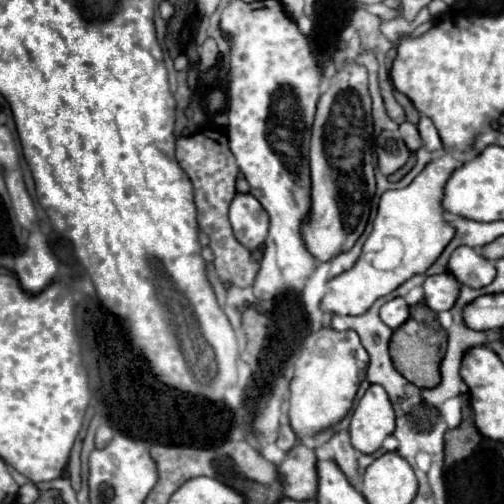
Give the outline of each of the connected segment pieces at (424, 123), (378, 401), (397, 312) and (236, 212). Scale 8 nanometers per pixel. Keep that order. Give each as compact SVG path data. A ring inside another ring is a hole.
M421 116L417 128L419 128L419 134L421 134L421 138L423 138L423 144L425 144L425 148L427 148L429 152L439 152L439 150L443 150L443 142L441 142L441 138L439 138L439 132L437 132L435 124L433 124L427 116Z
M373 384L365 396L359 400L351 424L351 444L355 450L363 454L373 454L381 448L383 440L395 430L395 414L391 408L391 402L387 398L387 392Z
M393 298L391 302L383 304L381 306L381 312L379 312L381 320L391 328L399 328L401 324L405 324L405 320L409 318L409 306L405 304L403 298Z
M235 194L229 208L229 222L233 226L235 238L249 250L259 248L267 238L269 216L259 200L255 200L251 194Z

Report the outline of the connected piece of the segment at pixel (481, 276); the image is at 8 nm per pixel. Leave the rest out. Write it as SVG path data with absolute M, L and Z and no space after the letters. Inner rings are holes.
M459 246L449 260L449 272L459 284L469 288L485 288L495 280L495 264L469 246Z

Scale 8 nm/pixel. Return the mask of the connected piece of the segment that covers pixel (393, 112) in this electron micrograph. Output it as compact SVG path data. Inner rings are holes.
M381 90L381 96L383 96L383 102L385 102L389 118L393 118L397 124L403 124L405 122L405 110L399 106L399 102L393 96L393 92L391 90Z

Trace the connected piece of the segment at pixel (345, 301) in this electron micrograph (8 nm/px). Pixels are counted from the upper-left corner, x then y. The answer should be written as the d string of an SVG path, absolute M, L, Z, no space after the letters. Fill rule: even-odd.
M443 154L441 158L435 158L431 164L427 164L407 188L387 190L381 196L373 232L367 238L359 260L351 270L345 270L327 282L327 294L321 300L323 326L329 326L335 314L359 316L367 312L377 298L391 294L411 276L427 272L427 268L441 256L455 234L455 228L443 218L443 186L451 172L459 166L461 162Z

